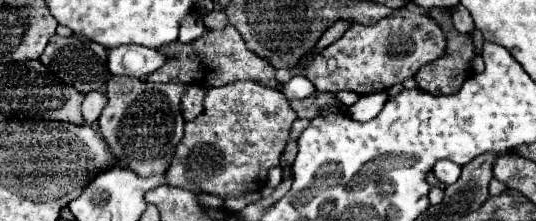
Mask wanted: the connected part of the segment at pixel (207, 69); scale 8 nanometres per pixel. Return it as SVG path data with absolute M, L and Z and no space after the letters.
M233 26L225 30L205 30L205 34L191 44L181 44L177 40L173 44L163 46L161 52L167 54L169 60L157 72L153 72L153 76L147 76L147 80L151 82L171 82L171 80L185 82L187 80L187 82L195 82L201 88L223 86L235 80L255 80L255 82L269 84L271 88L273 84L279 84L275 80L275 68L267 60L261 60L257 54L253 54Z

